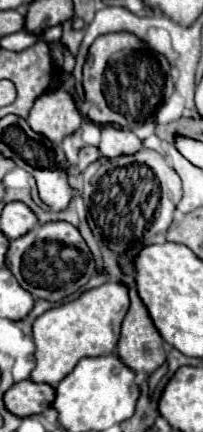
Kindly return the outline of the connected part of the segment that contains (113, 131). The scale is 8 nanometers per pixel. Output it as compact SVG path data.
M104 126L102 128L102 140L98 144L98 150L106 158L116 158L122 154L134 154L142 148L142 140L134 136L130 130L114 128L114 126Z

